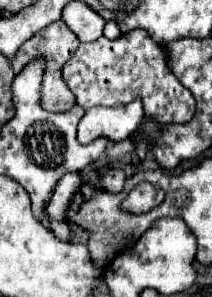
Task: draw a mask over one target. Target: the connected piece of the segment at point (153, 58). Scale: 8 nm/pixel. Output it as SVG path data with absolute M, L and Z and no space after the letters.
M132 29L114 41L100 37L92 43L80 43L76 53L66 61L62 75L64 75L66 85L74 93L76 103L82 105L84 109L94 107L94 105L118 107L134 99L140 99L144 105L146 117L156 117L160 123L186 123L194 115L194 95L174 77L174 73L170 73L166 65L166 49L154 43L144 29Z

